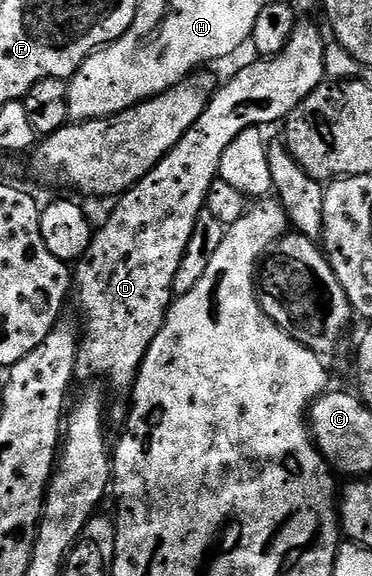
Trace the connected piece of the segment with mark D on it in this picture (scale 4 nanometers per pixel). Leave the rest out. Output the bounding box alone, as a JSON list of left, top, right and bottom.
[74,24,325,390]

